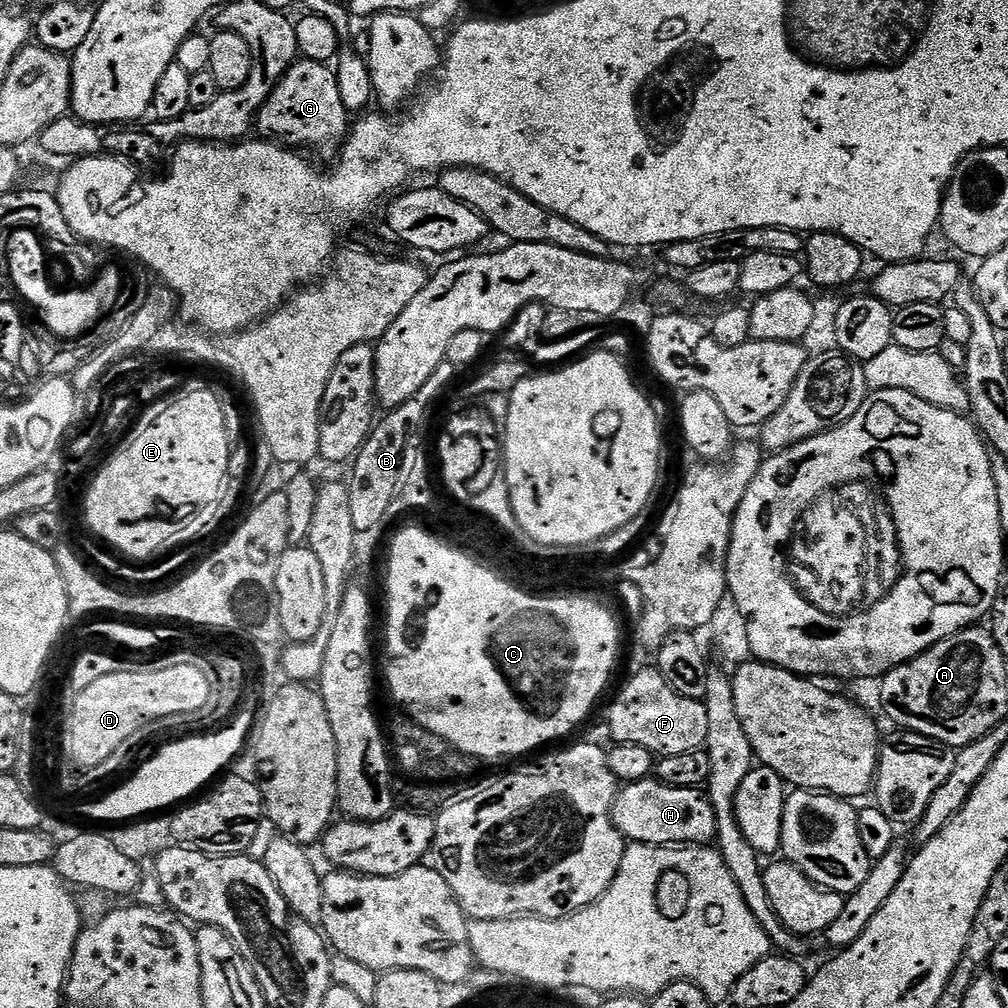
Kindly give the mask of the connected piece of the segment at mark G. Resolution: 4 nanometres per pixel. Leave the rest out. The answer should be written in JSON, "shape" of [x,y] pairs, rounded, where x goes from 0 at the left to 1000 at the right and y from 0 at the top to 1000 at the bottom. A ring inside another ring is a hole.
{"shape":[[[295,59],[258,107],[252,127],[259,136],[277,141],[283,148],[311,147],[319,158],[332,160],[347,130],[347,112],[339,105],[332,70],[323,63]]]}

